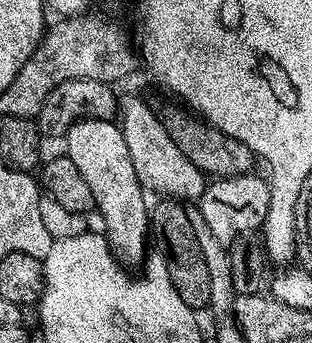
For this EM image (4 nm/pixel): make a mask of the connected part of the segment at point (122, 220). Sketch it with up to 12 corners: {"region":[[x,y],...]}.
{"region":[[84,118],[70,161],[109,247],[143,260],[150,203],[119,126]]}

